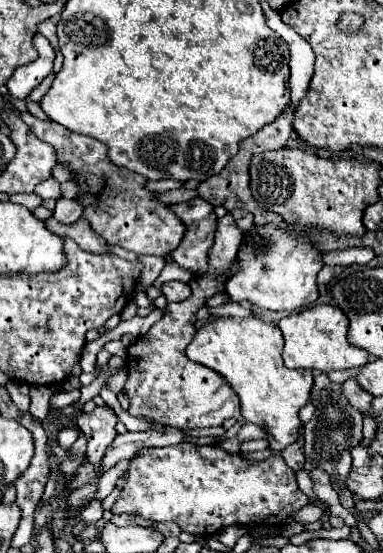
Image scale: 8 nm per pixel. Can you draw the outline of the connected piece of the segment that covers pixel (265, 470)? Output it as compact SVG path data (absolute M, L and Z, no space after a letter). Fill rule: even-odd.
M176 444L172 448L142 448L130 460L122 478L126 484L112 506L112 514L140 516L152 522L176 522L180 530L194 536L210 536L232 524L288 524L290 516L308 504L308 496L298 488L296 474L286 466L282 456L270 456L264 462L250 464L238 454L224 452L220 446Z

